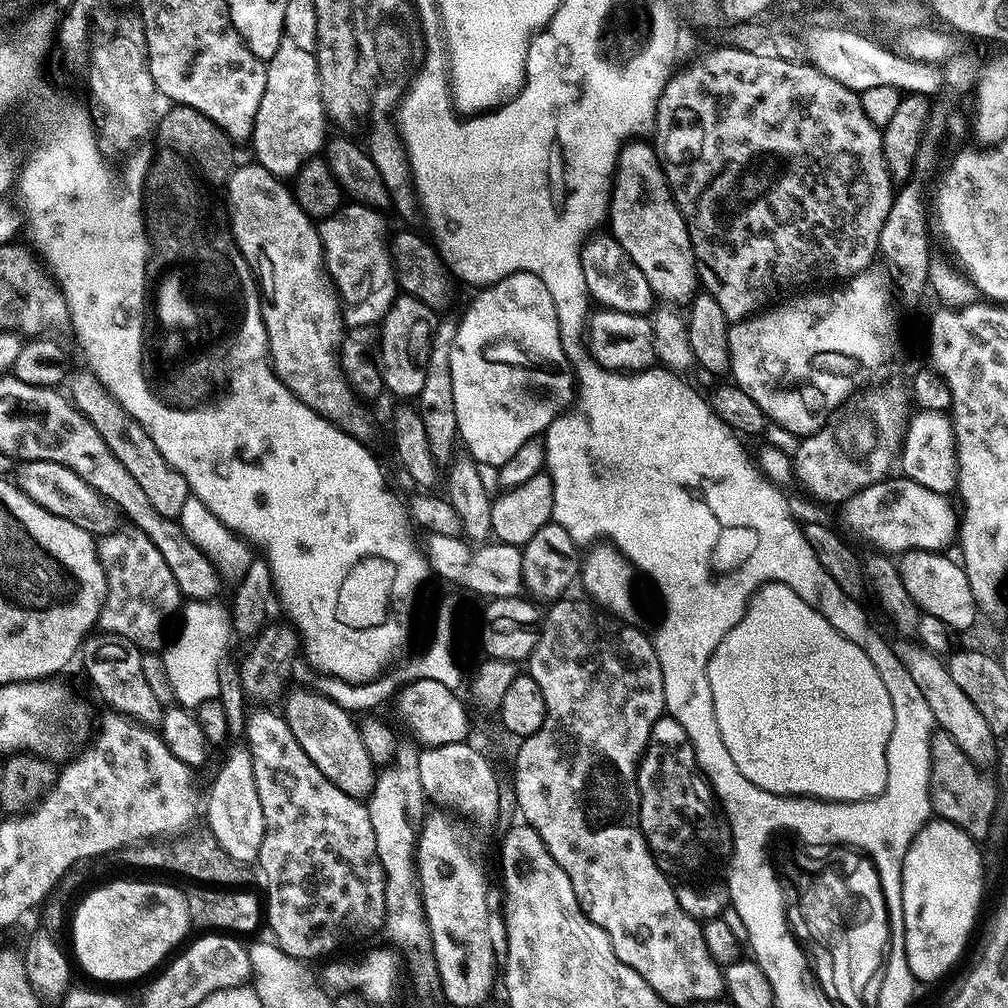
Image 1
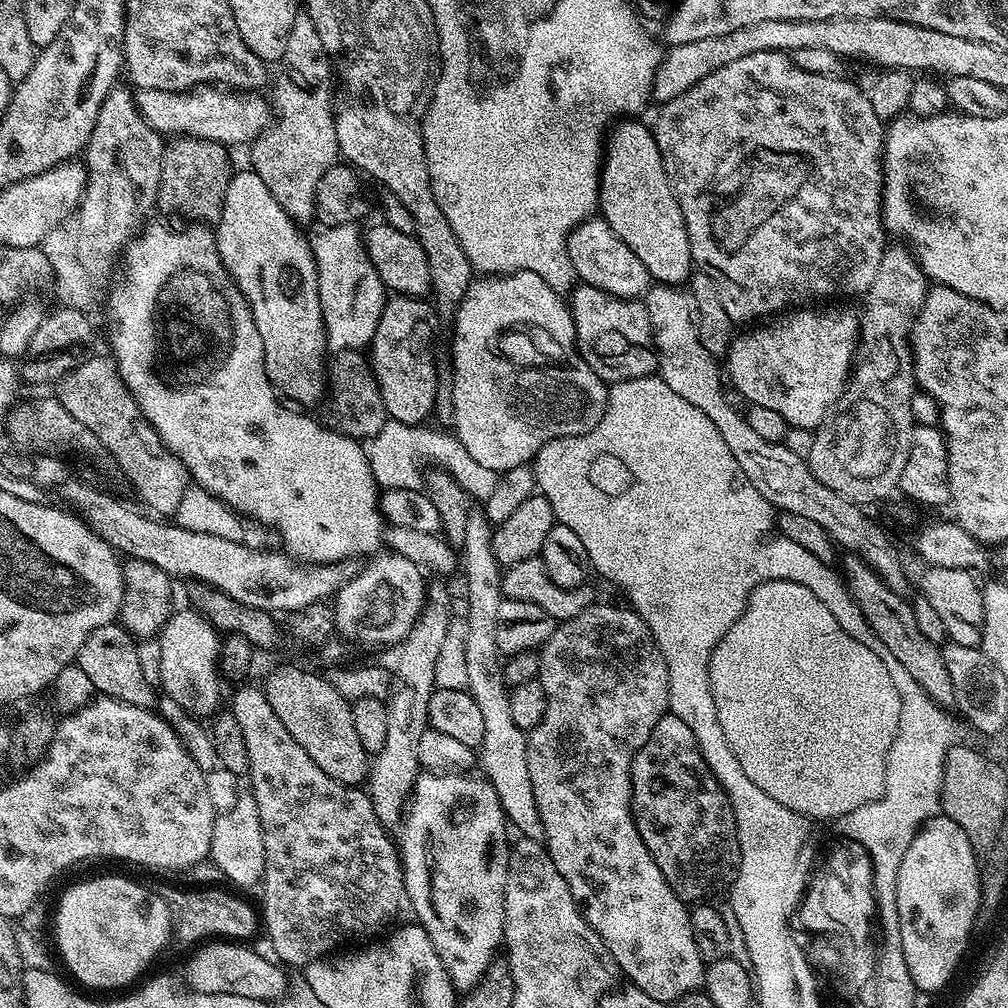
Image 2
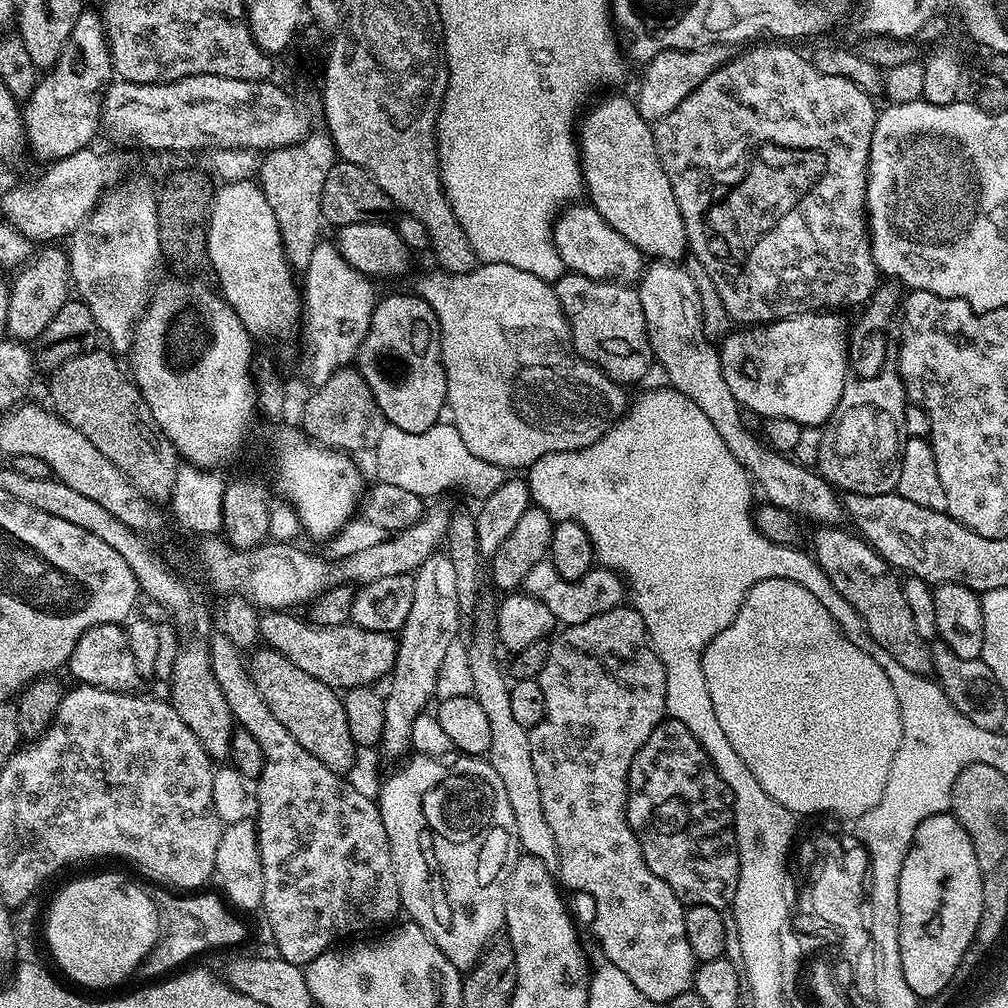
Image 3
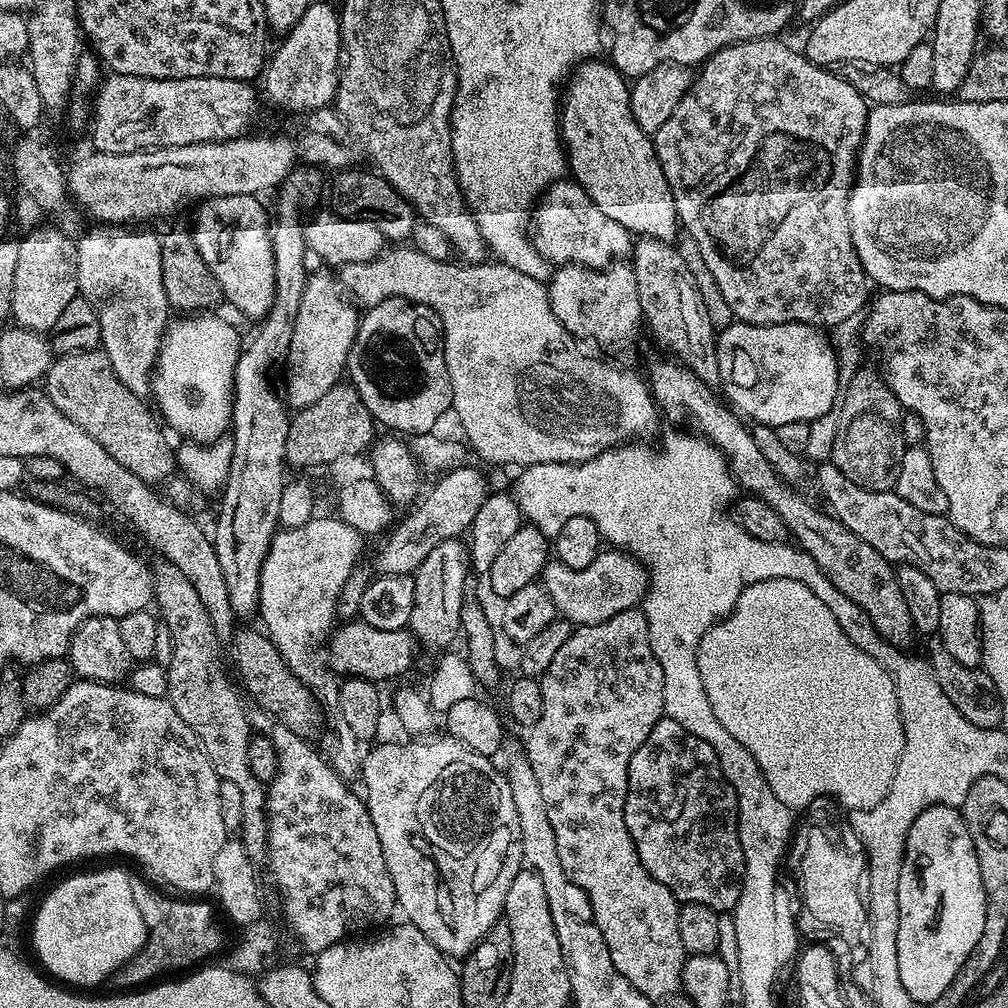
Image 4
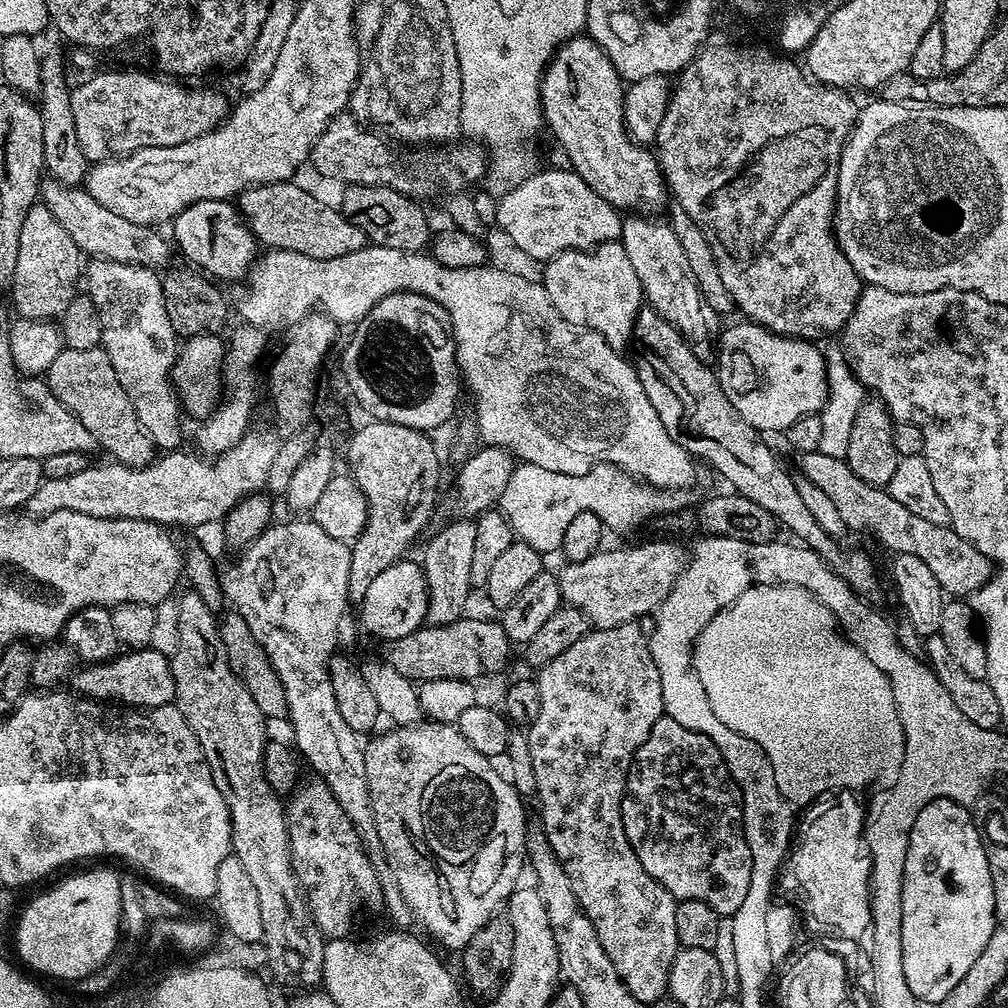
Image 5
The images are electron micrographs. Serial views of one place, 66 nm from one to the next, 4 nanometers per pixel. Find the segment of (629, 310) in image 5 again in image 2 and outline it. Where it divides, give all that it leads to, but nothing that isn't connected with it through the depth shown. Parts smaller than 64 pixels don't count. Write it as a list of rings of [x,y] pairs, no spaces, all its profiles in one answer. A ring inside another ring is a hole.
[[[580,282],[571,289],[570,307],[572,321],[576,327],[576,349],[580,351],[581,358],[609,385],[623,380],[642,380],[651,377],[657,371],[656,347],[652,341],[650,314],[643,299],[623,300],[614,294],[608,294],[606,290],[598,290],[598,286]]]

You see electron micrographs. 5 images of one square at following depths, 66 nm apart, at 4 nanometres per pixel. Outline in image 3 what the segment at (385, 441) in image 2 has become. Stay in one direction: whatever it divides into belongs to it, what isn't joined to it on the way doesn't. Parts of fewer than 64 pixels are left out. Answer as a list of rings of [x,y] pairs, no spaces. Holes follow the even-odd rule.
[[[438,422],[429,430],[418,432],[399,430],[393,424],[386,423],[372,456],[377,481],[401,487],[423,498],[436,496],[446,488],[457,485],[474,500],[481,500],[494,494],[506,478],[505,469],[470,453],[451,422]]]

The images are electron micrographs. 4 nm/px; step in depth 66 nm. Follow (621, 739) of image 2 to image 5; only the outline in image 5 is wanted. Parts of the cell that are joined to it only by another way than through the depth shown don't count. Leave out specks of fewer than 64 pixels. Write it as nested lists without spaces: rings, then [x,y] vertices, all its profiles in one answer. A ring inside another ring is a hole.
[[[639,623],[623,624],[613,628],[598,628],[589,630],[585,636],[578,638],[574,646],[569,646],[565,652],[558,654],[545,666],[535,673],[534,679],[538,686],[538,695],[542,697],[542,710],[538,710],[538,718],[527,725],[526,735],[528,745],[530,746],[530,763],[534,765],[534,782],[536,790],[535,799],[540,799],[540,820],[546,838],[562,864],[562,870],[566,870],[566,878],[570,878],[570,886],[574,886],[574,894],[578,898],[580,908],[590,918],[594,930],[598,934],[598,942],[602,942],[602,950],[610,954],[610,962],[614,962],[614,970],[618,970],[618,978],[642,1002],[645,1006],[650,1006],[654,1002],[665,999],[668,991],[668,979],[670,978],[670,966],[674,962],[676,953],[680,951],[681,946],[678,942],[678,930],[674,926],[674,910],[678,903],[671,894],[669,894],[661,884],[654,882],[646,870],[642,870],[642,862],[638,862],[638,854],[630,846],[626,838],[626,830],[622,826],[622,810],[620,809],[620,799],[624,796],[624,787],[628,781],[628,771],[632,765],[634,754],[646,738],[650,738],[650,730],[654,730],[654,722],[664,715],[664,703],[662,702],[662,682],[658,678],[658,666],[654,666],[652,651],[648,645],[650,639],[649,633],[640,629]]]

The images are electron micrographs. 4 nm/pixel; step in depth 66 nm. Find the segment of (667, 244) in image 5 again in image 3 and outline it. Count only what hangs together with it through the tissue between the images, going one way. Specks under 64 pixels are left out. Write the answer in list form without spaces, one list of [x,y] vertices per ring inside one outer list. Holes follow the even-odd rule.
[[[652,260],[639,278],[638,291],[642,298],[642,314],[646,314],[652,355],[658,368],[668,375],[667,383],[690,398],[694,406],[698,406],[698,410],[710,418],[714,430],[722,434],[722,442],[726,442],[730,454],[734,454],[734,458],[738,458],[740,465],[748,471],[755,487],[764,491],[763,499],[769,504],[777,504],[779,508],[795,512],[797,517],[809,516],[817,520],[815,523],[820,526],[843,525],[846,513],[841,493],[819,471],[804,467],[795,459],[777,452],[744,425],[740,417],[740,403],[734,394],[730,394],[726,378],[722,378],[722,362],[717,345],[708,339],[706,330],[702,328],[698,290],[683,263]]]

